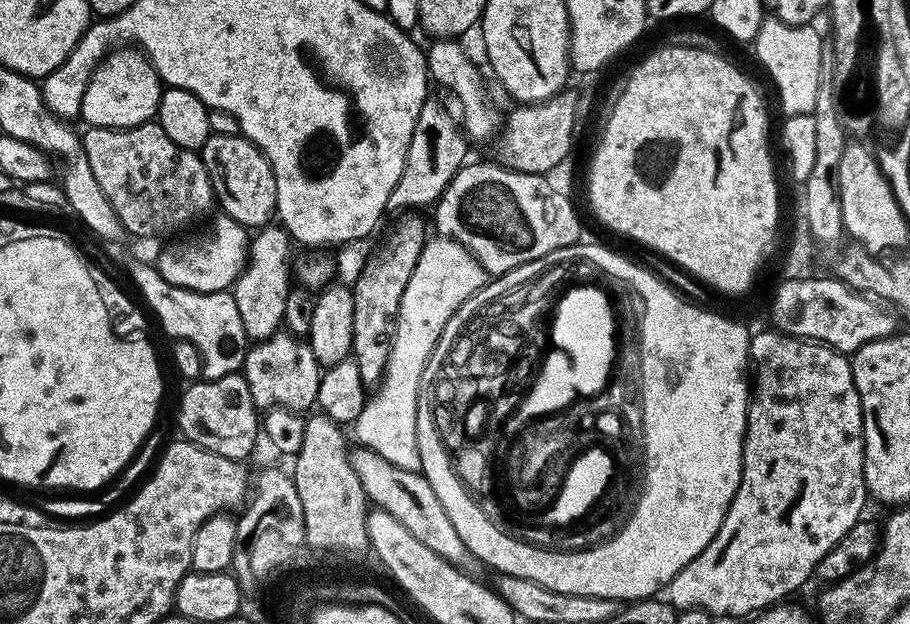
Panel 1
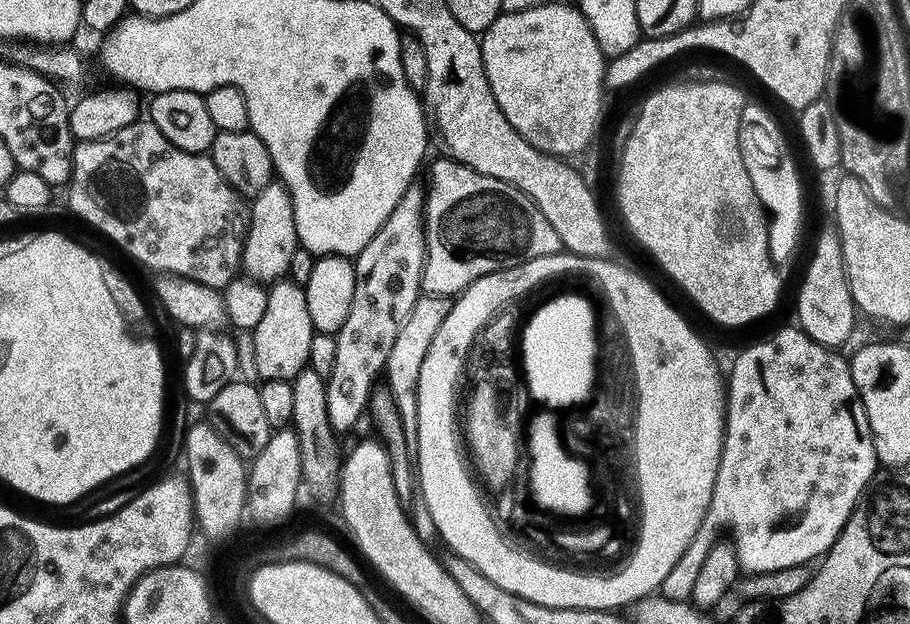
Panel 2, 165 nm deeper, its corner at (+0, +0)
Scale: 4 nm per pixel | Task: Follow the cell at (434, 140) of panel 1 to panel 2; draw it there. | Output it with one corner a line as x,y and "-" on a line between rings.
423,187
408,188
402,198
398,198
398,206
394,206
394,214
382,222
382,230
370,238
357,256
356,281
354,282
354,302
350,302
350,314
346,314
346,322
336,333
338,350
334,353
334,370
326,378
326,414
330,414
330,426
337,434
343,434
352,428
364,416
368,407
368,399
381,379
386,358
390,358
390,349
394,346
394,338
398,338
398,330
406,322
410,310
414,310
417,300
422,295
420,280
424,277
424,202
426,192

